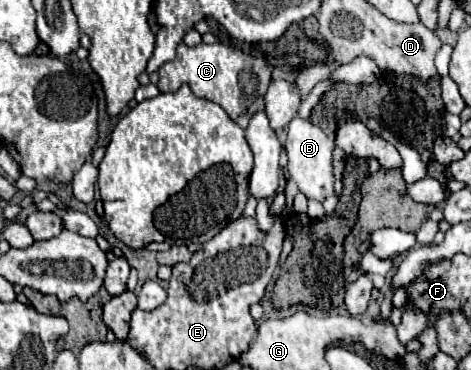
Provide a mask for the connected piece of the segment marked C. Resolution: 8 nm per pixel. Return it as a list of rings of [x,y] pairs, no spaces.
[[[180,43],[176,49],[176,57],[164,63],[158,69],[158,75],[160,75],[158,89],[162,93],[176,91],[182,83],[186,83],[190,85],[194,95],[218,103],[232,119],[236,119],[238,115],[246,113],[246,109],[254,99],[266,93],[272,67],[268,65],[266,59],[242,53],[240,49],[230,45],[200,43],[196,47],[186,47],[184,43]]]

